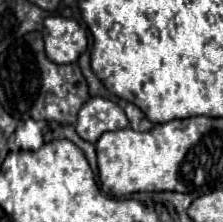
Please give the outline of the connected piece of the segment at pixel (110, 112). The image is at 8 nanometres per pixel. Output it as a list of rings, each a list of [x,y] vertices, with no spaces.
[[[94,96],[80,108],[76,132],[80,138],[96,144],[104,132],[120,130],[126,126],[128,118],[116,102],[102,96]]]

